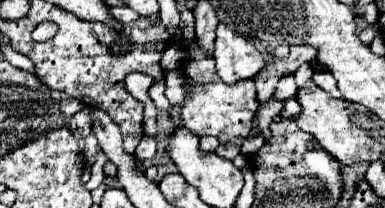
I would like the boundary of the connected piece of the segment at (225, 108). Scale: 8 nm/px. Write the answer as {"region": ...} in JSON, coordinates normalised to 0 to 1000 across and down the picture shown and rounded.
{"region":[[[512,207],[491,216],[486,255],[501,274],[501,293],[486,293],[481,351],[506,399],[496,409],[496,466],[481,486],[481,514],[470,543],[481,611],[496,620],[512,659],[553,649],[569,668],[569,688],[590,688],[610,659],[647,659],[657,620],[662,543],[673,524],[662,399],[652,380],[621,389],[610,409],[579,399],[569,361],[558,351],[558,322],[543,322],[543,274],[527,264]]]}

